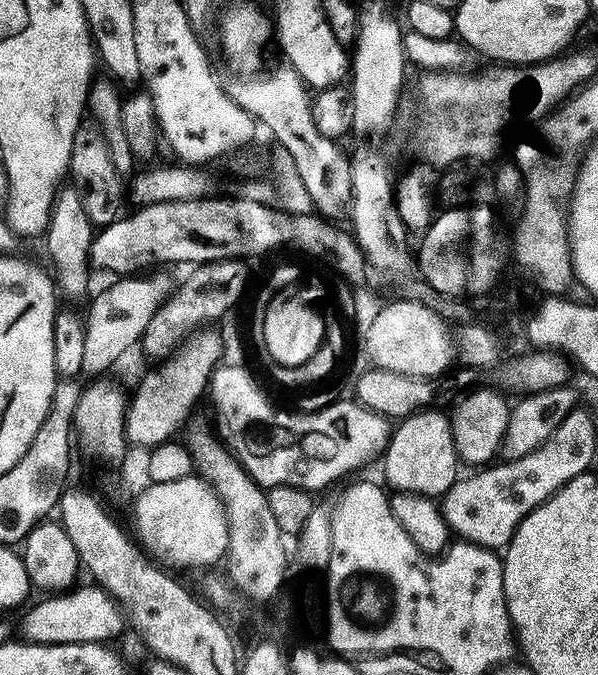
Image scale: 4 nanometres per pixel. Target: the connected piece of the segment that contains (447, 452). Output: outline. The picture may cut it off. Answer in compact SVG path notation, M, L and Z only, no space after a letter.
M421 411L408 419L401 419L393 431L388 451L382 457L384 476L389 484L387 487L393 493L405 492L439 501L461 479L462 461L452 429L453 417L436 411Z

